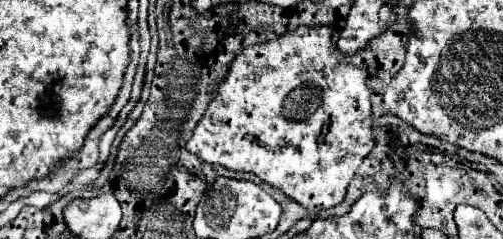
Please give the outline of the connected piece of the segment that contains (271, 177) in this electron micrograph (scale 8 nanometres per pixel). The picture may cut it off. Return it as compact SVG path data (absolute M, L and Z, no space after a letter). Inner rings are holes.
M301 26L283 34L279 40L249 46L249 50L237 54L225 82L219 86L217 98L209 104L203 120L197 124L187 150L209 164L221 164L237 172L251 172L307 210L319 212L341 204L351 178L357 174L357 168L375 142L371 130L369 90L365 84L367 74L339 56L339 52L331 50L333 42L329 26ZM333 120L335 140L319 144L325 124L329 128Z

